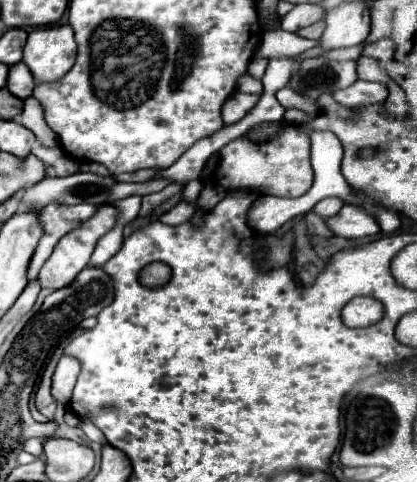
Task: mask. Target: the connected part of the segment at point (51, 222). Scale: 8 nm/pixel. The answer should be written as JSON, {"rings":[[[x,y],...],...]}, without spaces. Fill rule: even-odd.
{"rings":[[[51,202],[49,206],[45,206],[41,210],[41,222],[43,222],[43,238],[31,258],[29,264],[29,280],[35,280],[41,266],[45,264],[45,260],[51,256],[55,244],[61,240],[61,236],[65,236],[67,232],[71,232],[73,228],[77,228],[81,222],[85,222],[87,218],[91,218],[95,214],[95,206],[89,204],[77,204],[77,206],[67,206],[67,204],[57,204]]]}

